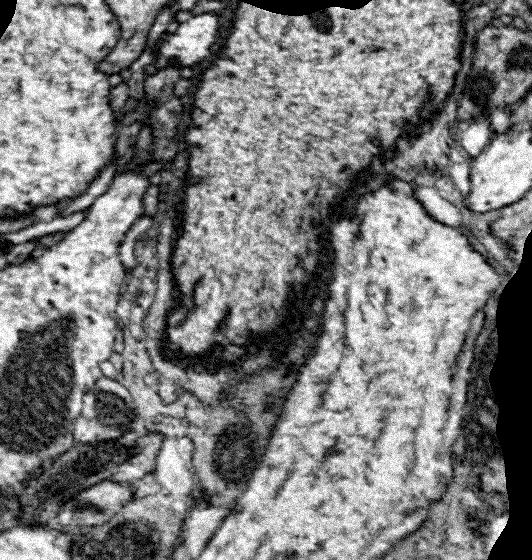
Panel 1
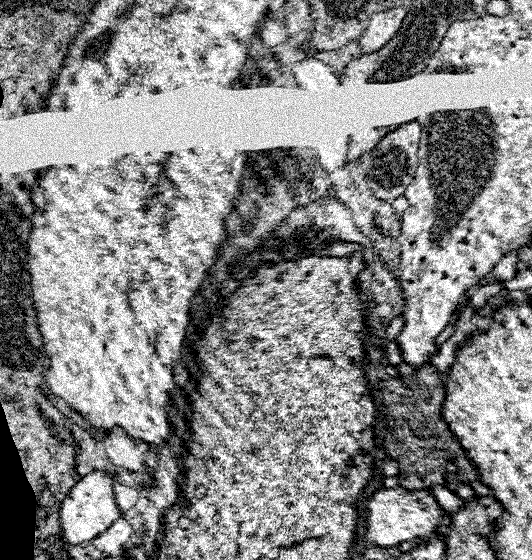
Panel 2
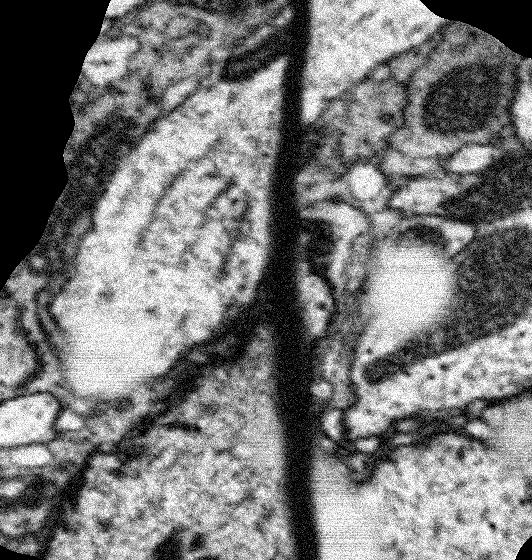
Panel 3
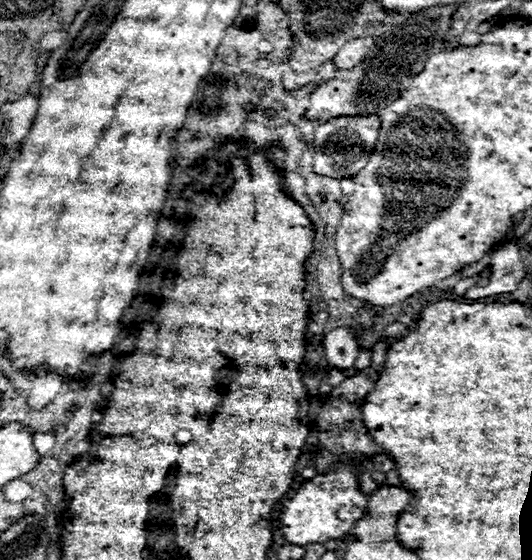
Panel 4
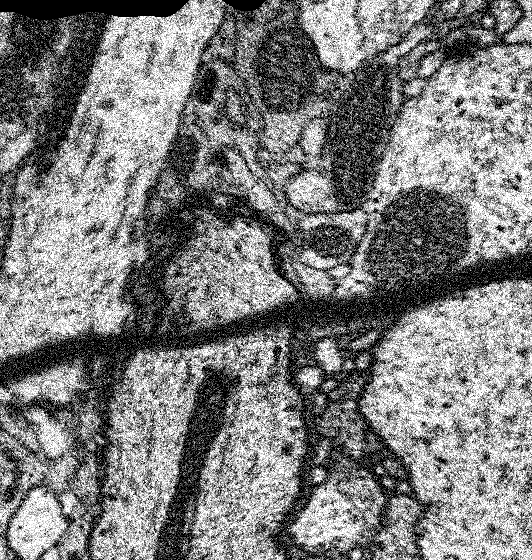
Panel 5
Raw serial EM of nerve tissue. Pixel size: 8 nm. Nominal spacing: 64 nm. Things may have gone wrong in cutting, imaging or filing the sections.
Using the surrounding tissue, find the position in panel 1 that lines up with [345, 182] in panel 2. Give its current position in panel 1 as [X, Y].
[160, 428]

